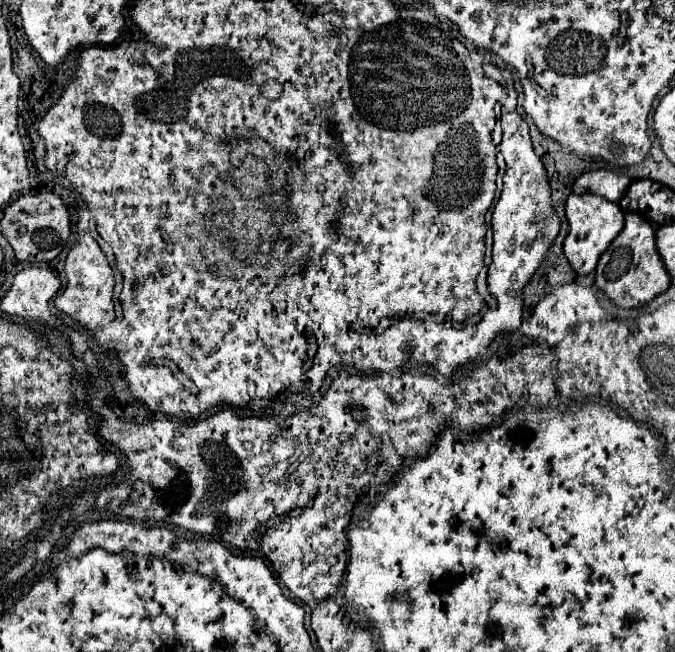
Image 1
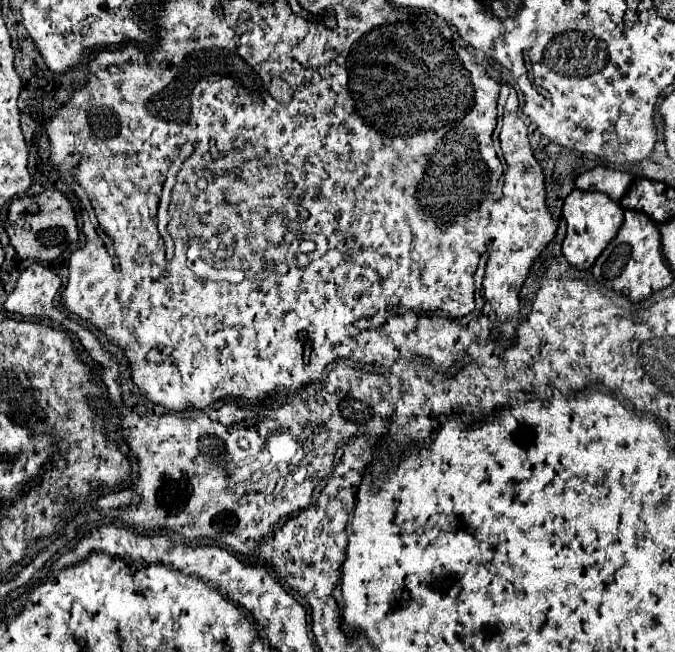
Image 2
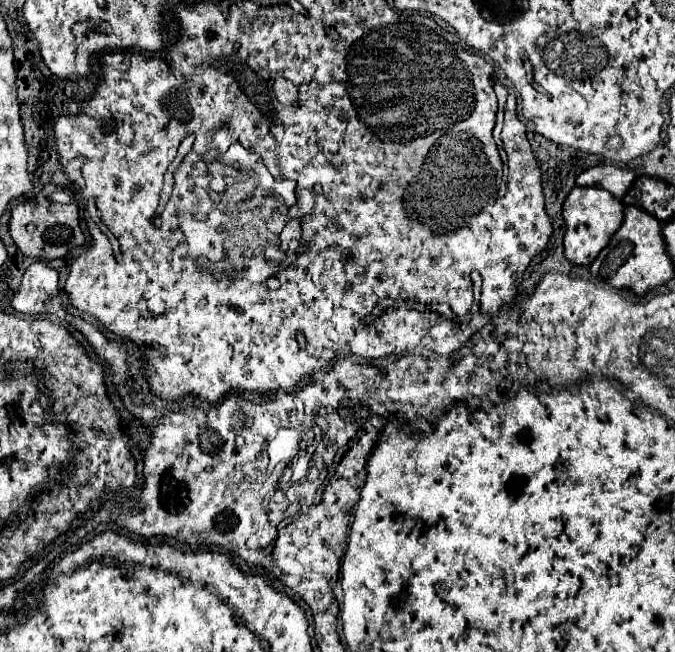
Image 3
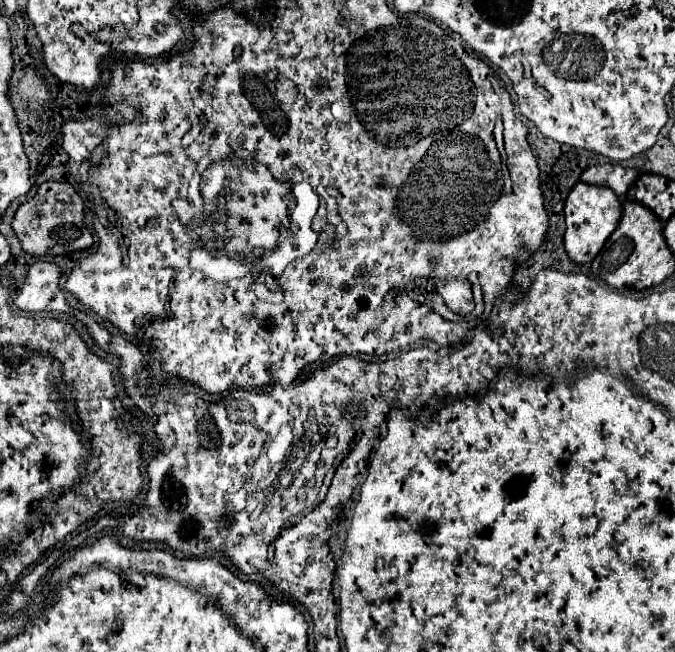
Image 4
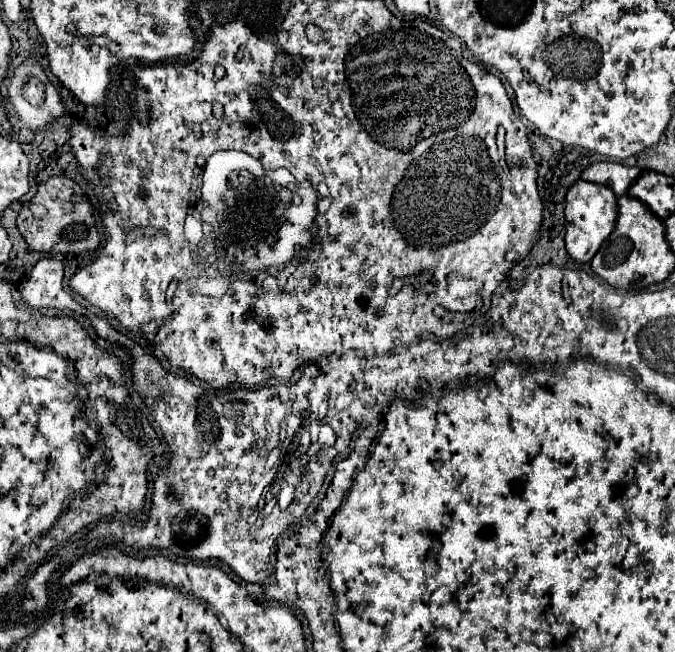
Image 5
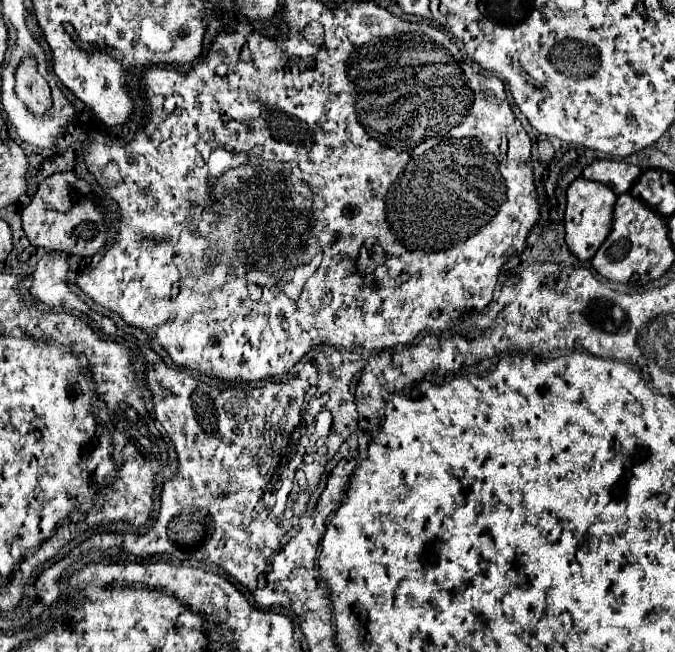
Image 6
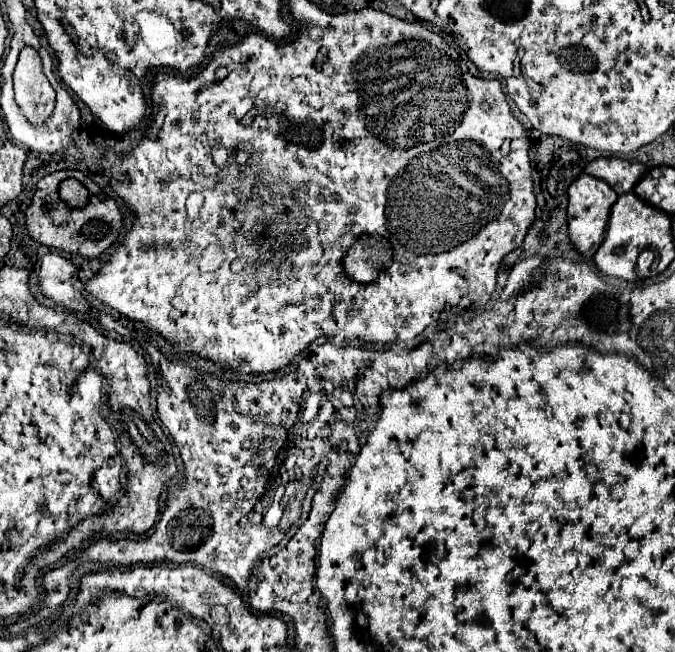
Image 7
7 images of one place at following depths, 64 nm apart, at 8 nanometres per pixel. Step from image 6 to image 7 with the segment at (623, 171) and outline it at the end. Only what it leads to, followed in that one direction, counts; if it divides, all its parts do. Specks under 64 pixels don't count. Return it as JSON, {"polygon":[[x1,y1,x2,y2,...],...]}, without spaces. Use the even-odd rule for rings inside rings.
{"polygon":[[596,158,584,168,584,172,602,178,618,194,626,194,632,192,636,182,644,176,646,166,642,162,628,162,622,158]]}

